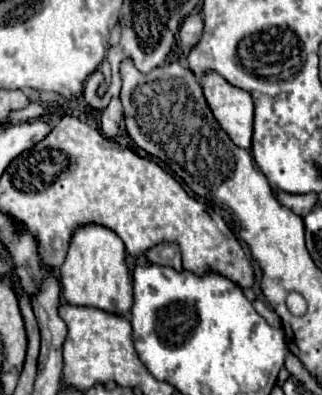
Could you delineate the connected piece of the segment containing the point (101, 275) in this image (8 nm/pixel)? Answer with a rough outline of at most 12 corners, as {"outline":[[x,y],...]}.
{"outline":[[102,224],[74,228],[60,268],[70,304],[128,314],[126,246]]}

